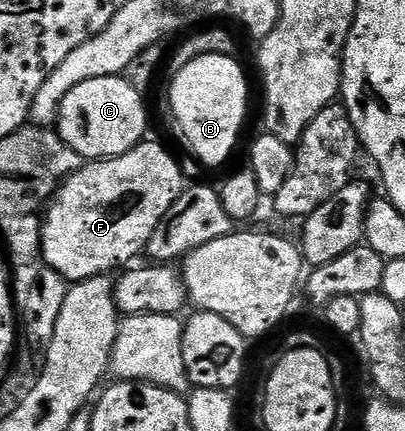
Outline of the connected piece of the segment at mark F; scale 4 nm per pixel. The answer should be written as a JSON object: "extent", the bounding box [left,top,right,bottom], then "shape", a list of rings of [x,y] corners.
{"extent":[41,140,185,284],"shape":[[[145,140],[117,158],[81,165],[47,207],[41,238],[43,265],[54,268],[70,284],[127,267],[131,258],[142,254],[154,228],[185,189],[175,156],[160,142]]]}

